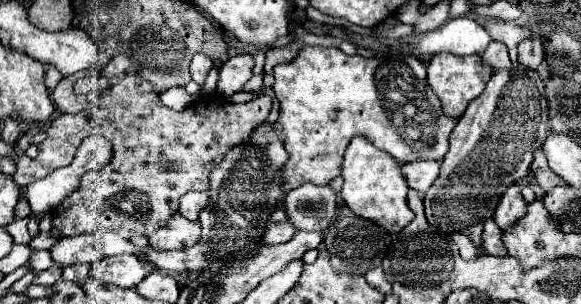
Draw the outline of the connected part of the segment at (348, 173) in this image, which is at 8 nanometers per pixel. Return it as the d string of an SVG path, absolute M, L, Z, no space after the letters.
M356 135L350 141L344 153L342 179L344 179L342 199L358 217L372 219L390 233L402 231L412 221L412 211L406 201L408 183L402 177L402 165L390 153L374 147L374 143L370 143L366 137Z

